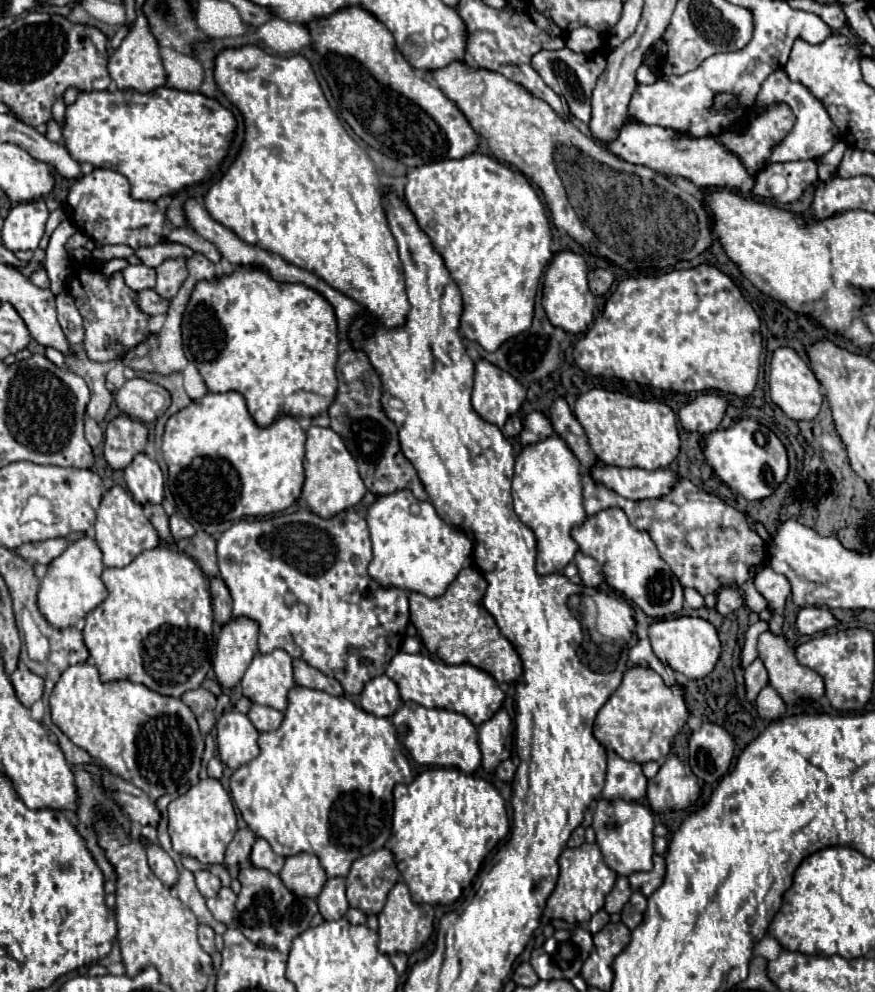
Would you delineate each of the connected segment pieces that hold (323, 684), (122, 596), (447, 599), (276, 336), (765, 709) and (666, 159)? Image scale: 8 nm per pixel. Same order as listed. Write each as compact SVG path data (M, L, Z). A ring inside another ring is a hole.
M300 659L294 661L294 679L296 679L296 683L300 687L310 687L310 689L326 691L330 695L344 695L340 683L336 679L332 679L332 683L330 683L330 679L324 673L320 673L318 669L310 667L308 663L304 663Z
M154 547L140 553L126 567L104 569L102 581L108 589L108 597L92 613L88 613L86 627L82 631L90 657L100 671L100 679L104 683L128 679L168 697L182 697L186 691L198 689L210 669L214 649L214 621L208 579L192 561L192 557L168 547ZM176 613L184 613L184 625Z
M474 567L462 569L454 583L440 597L426 597L410 593L410 619L418 629L418 637L430 655L442 659L448 665L470 663L490 673L498 683L514 683L522 675L522 663L514 647L506 637L500 635L494 617L482 607L486 593L486 581Z
M236 267L236 271L232 275L220 277L220 279L212 279L212 281L200 281L190 297L190 303L186 307L184 319L182 319L182 337L184 337L184 353L186 359L192 361L200 375L206 381L208 391L212 393L224 393L224 391L238 391L242 393L242 397L246 399L248 411L254 419L254 423L258 427L268 427L272 425L276 419L290 415L290 417L316 417L328 411L330 403L334 401L336 389L338 389L338 379L336 379L336 359L338 359L338 327L336 327L336 317L334 317L334 309L330 307L330 303L326 303L326 299L302 285L302 283L278 283L274 279L270 279L270 275L266 275L266 271L262 269L252 269L252 267Z
M766 685L756 699L756 711L762 719L774 721L774 719L782 719L782 715L786 713L786 705L780 699L780 695L774 691L774 687Z
M628 121L622 127L618 139L610 143L608 149L628 163L646 165L664 175L686 177L696 187L702 187L702 189L708 185L718 185L718 187L728 187L728 189L740 189L740 193L748 193L754 185L754 179L750 179L742 163L738 163L738 159L734 159L734 155L730 155L712 137L690 139L690 137L678 135L674 129Z

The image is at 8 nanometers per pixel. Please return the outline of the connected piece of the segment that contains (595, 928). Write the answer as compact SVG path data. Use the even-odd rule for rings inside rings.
M600 909L592 919L590 919L590 923L588 923L588 929L592 931L592 933L598 933L606 923L610 921L610 915L604 911L604 909Z

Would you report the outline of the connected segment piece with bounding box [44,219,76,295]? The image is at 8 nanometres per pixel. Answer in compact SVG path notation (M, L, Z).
M64 219L48 239L44 269L48 273L50 291L54 295L58 295L66 289L66 281L68 281L68 275L70 275L70 261L68 261L68 253L64 249L64 243L74 233L76 233L76 227L68 219Z

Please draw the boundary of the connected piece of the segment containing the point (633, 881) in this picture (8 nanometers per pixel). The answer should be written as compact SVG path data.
M654 855L654 869L652 871L648 871L648 873L632 873L628 879L630 879L630 887L634 891L640 891L642 895L648 897L662 885L664 875L666 875L664 857Z

